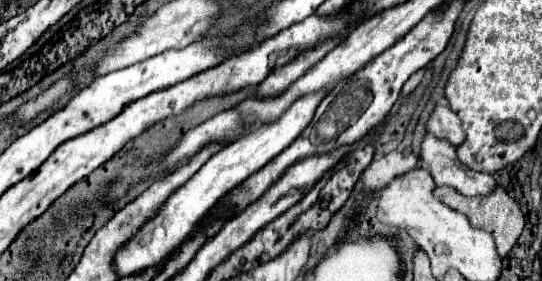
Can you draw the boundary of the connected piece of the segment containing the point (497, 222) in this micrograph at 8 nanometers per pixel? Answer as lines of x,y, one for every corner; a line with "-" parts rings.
496,185
496,191
492,191
492,195
464,197
464,195
460,195
460,193
458,193
456,189
452,189
452,187
436,187
436,189
434,189
434,195
436,195
436,199
440,199
444,205
452,207
454,211
464,213
464,215
470,219
472,227
482,229
482,231
488,231
488,233
494,237
494,243
496,243
496,249
498,249
498,255
500,255
500,257
506,257
506,255
508,255
508,251
514,247
514,243
518,241
518,237
520,237
520,233
522,233
522,229
524,229
526,219
524,219
522,211
520,211
518,203
516,203
516,201
506,193
506,189
500,187
500,185

